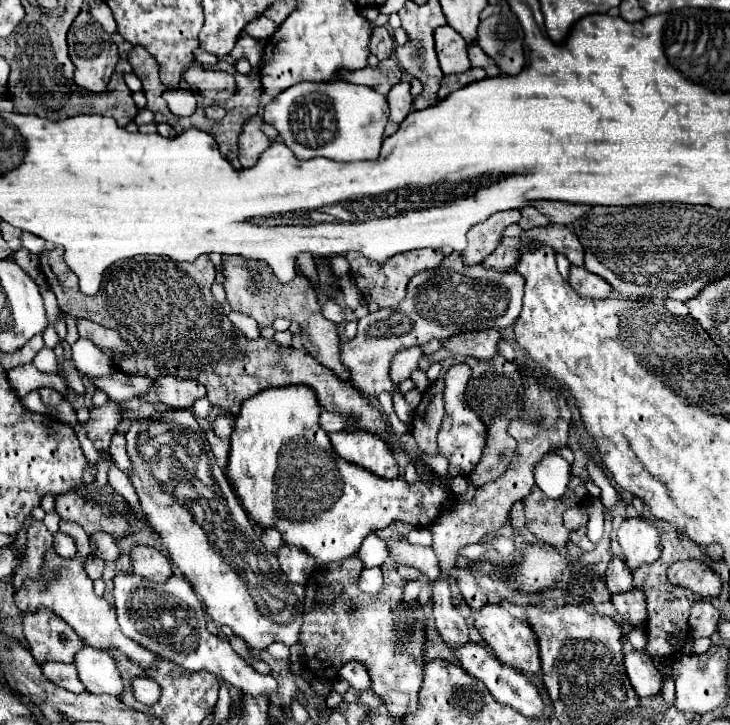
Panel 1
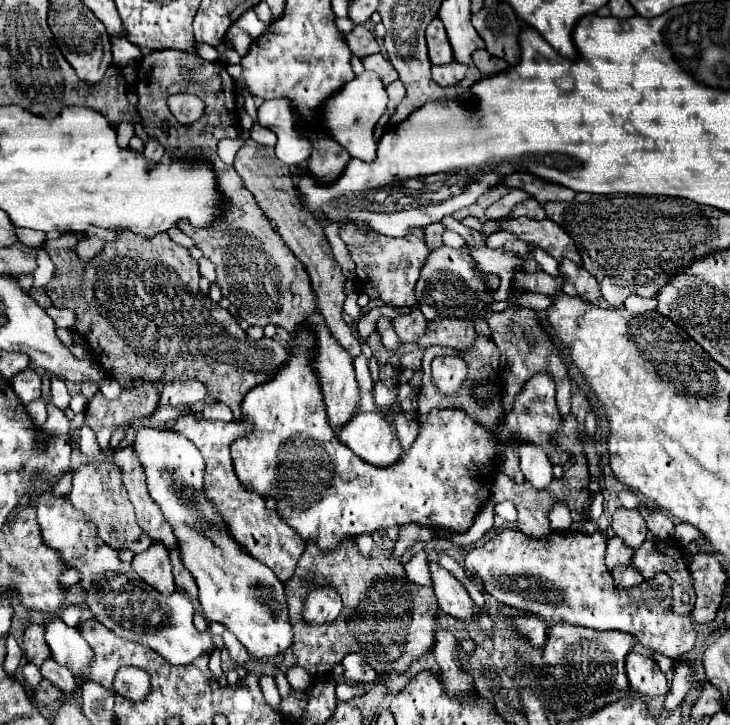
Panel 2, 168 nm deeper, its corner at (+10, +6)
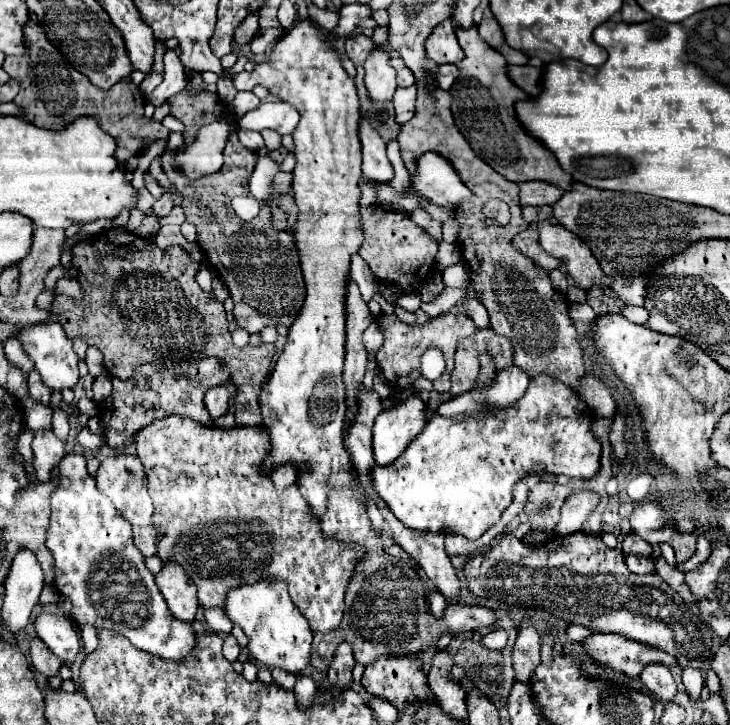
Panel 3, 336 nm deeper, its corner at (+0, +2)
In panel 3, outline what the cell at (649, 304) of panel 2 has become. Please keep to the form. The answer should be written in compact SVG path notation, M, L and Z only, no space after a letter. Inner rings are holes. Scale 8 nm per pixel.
M622 307L622 315L634 323L648 323L646 319L650 317L650 313L644 307Z

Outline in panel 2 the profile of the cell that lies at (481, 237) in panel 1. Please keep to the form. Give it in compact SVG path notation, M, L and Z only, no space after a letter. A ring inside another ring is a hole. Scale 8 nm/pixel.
M510 189L510 191L512 191L512 193L506 193L500 201L496 201L494 205L490 205L490 207L486 209L486 217L488 217L488 219L508 217L510 211L512 211L512 207L514 207L516 203L520 203L520 201L524 201L524 199L530 197L530 195L528 195L526 191L522 191L522 189Z

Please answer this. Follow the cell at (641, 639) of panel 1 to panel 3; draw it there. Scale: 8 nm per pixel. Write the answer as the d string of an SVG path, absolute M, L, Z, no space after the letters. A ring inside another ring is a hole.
M682 669L682 683L684 683L690 697L700 697L704 679L698 669Z

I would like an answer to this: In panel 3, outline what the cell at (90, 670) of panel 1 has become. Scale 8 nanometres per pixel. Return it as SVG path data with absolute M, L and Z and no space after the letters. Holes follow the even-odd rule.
M44 613L36 619L36 633L64 663L74 661L84 649L78 627L70 617Z

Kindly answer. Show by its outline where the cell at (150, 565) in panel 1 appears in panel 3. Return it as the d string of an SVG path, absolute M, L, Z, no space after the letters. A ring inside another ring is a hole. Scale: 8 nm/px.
M162 565L160 573L156 575L156 585L174 617L182 621L194 621L198 611L196 585L192 585L192 579L184 573L184 569L180 569L180 565Z

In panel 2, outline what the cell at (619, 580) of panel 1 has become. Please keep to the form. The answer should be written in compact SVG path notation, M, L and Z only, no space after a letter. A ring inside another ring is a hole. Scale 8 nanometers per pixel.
M610 537L608 539L608 551L606 551L606 565L612 569L618 563L632 563L634 549L628 547L620 537Z

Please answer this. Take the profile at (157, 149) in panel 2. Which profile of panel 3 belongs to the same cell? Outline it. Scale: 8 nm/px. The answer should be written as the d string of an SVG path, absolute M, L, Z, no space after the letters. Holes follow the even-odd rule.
M164 189L164 195L154 203L154 211L156 211L156 215L158 217L164 217L164 215L168 215L170 211L172 211L172 207L174 207L174 199L172 199L172 191L170 189Z

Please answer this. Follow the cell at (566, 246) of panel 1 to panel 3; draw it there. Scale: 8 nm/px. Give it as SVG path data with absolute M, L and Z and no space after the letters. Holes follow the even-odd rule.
M538 221L538 241L546 253L562 261L566 273L580 289L590 289L604 281L604 273L588 245L560 223Z

